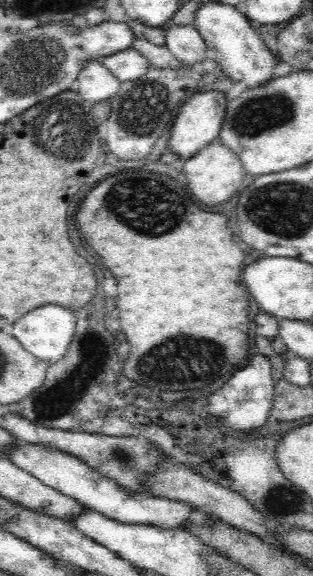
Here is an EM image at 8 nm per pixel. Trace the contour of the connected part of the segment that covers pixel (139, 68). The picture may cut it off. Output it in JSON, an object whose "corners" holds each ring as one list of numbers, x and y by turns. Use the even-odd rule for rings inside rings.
{"corners":[[133,46,128,50,101,58,106,68,118,77,121,83,136,80,150,69,155,69,151,62,140,54]]}

